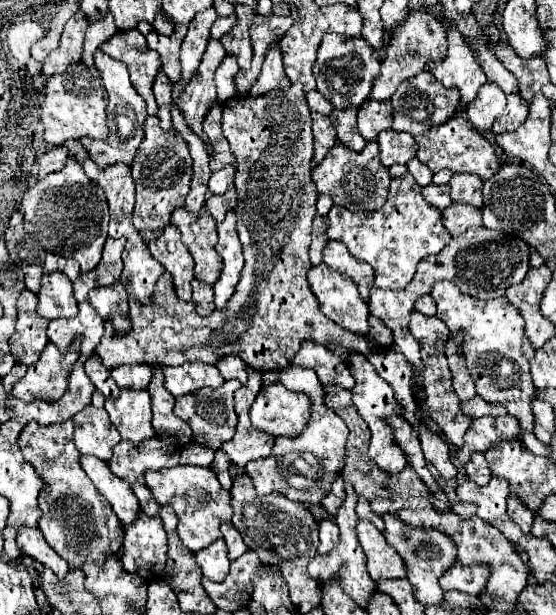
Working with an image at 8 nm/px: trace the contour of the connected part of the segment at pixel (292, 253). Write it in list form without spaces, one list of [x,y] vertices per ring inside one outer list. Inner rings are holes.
[[[292,84],[288,90],[274,90],[264,96],[250,96],[250,94],[238,94],[230,98],[230,102],[222,104],[222,130],[226,140],[230,142],[230,150],[236,158],[236,176],[234,186],[238,190],[238,204],[234,208],[236,222],[238,222],[238,236],[242,242],[246,264],[240,274],[240,282],[228,300],[224,310],[214,310],[210,316],[198,316],[190,302],[182,302],[176,298],[172,278],[166,272],[156,288],[154,288],[154,302],[144,306],[130,298],[130,320],[132,320],[132,332],[128,332],[124,338],[118,338],[114,334],[114,328],[110,322],[106,322],[106,332],[102,336],[102,342],[96,346],[98,356],[108,368],[114,368],[118,364],[166,364],[166,366],[178,366],[186,360],[200,360],[200,362],[216,362],[220,356],[226,354],[238,354],[246,364],[250,364],[254,370],[266,372],[276,370],[282,372],[286,366],[292,364],[294,354],[300,348],[300,342],[304,338],[314,338],[314,342],[328,346],[328,342],[342,342],[348,350],[358,350],[364,354],[374,368],[378,370],[378,376],[382,376],[396,392],[396,398],[404,406],[406,420],[418,430],[418,438],[422,442],[422,450],[428,462],[432,462],[444,480],[456,480],[456,468],[450,462],[448,446],[434,436],[430,430],[424,428],[422,420],[416,416],[416,404],[414,394],[410,388],[410,376],[412,366],[406,362],[406,358],[398,350],[378,350],[378,354],[370,354],[370,344],[364,336],[352,334],[330,322],[326,316],[318,310],[318,300],[310,292],[306,272],[312,268],[308,260],[308,246],[310,246],[310,232],[312,232],[312,220],[316,216],[316,186],[310,178],[312,172],[312,120],[310,120],[310,108],[306,104],[306,96],[302,92],[302,84]]]

